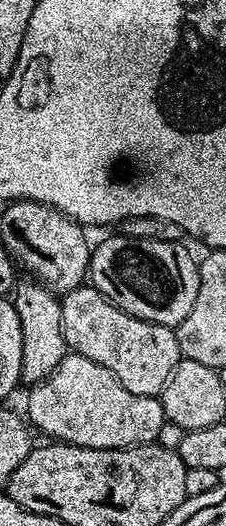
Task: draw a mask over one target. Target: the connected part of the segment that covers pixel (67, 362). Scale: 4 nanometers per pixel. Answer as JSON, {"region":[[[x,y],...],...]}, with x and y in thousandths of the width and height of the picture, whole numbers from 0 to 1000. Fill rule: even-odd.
{"region":[[[305,673],[239,703],[230,715],[208,715],[177,728],[137,732],[124,753],[124,791],[137,812],[164,823],[199,821],[199,831],[248,840],[341,844],[367,852],[588,852],[615,844],[686,844],[699,817],[726,808],[726,781],[704,759],[686,753],[575,749],[522,719],[469,696],[434,696],[434,688],[398,688],[398,681]]]}

